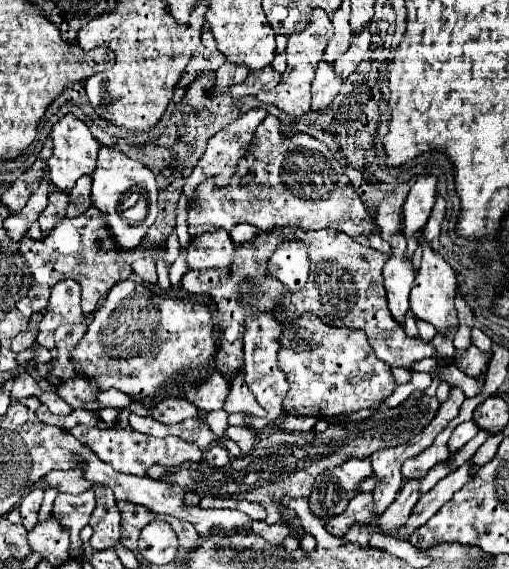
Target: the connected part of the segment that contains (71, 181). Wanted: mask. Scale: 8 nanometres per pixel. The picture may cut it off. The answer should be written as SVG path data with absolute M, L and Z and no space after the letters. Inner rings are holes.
M74 113L64 115L54 125L52 139L54 139L54 155L48 159L48 175L50 175L50 181L60 191L70 193L82 175L92 175L92 171L96 169L96 157L98 157L100 143L90 135L90 129L78 117L74 117Z

